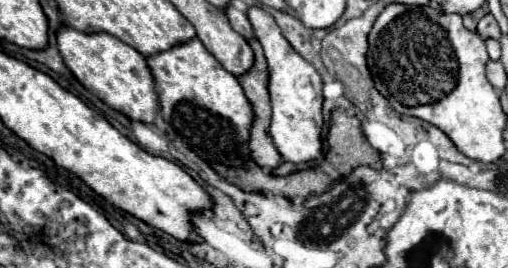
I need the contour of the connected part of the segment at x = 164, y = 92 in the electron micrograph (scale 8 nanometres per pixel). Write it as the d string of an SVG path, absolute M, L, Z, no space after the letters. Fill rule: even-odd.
M191 40L171 50L147 58L155 76L165 132L179 150L189 150L209 164L245 166L249 156L249 124L253 124L253 108L237 84L237 76L227 72L213 54L201 44Z

